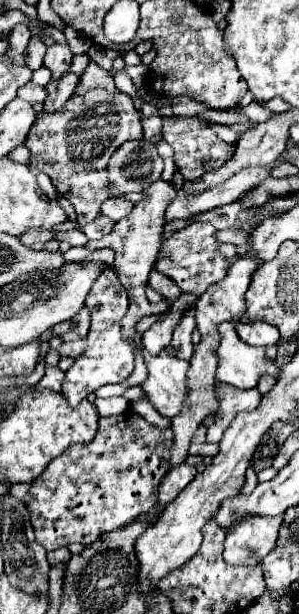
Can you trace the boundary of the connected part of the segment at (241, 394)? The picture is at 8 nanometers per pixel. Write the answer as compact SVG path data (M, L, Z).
M218 384L218 414L214 418L214 424L206 432L206 442L218 442L230 422L236 418L238 412L252 412L258 406L258 390L240 390L240 388L230 388L226 384Z

